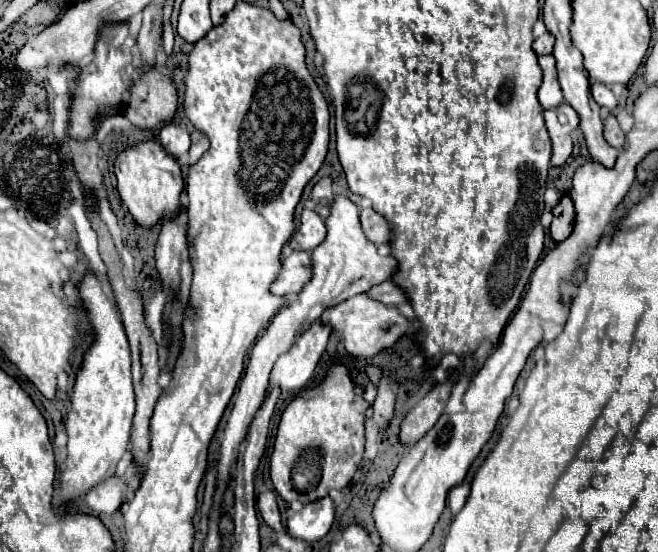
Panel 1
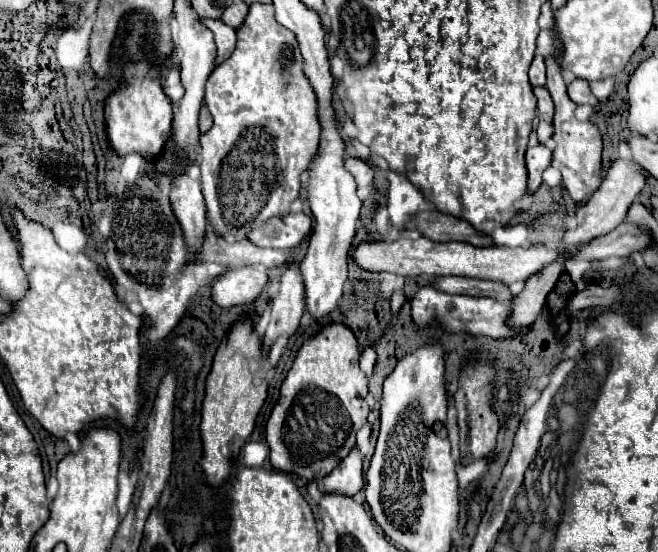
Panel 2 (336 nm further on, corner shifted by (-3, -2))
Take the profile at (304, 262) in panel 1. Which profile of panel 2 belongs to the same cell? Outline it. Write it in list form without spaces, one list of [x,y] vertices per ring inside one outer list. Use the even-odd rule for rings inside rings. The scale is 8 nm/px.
[[[254,266],[234,268],[212,284],[212,300],[222,306],[250,306],[268,284],[268,274]]]

